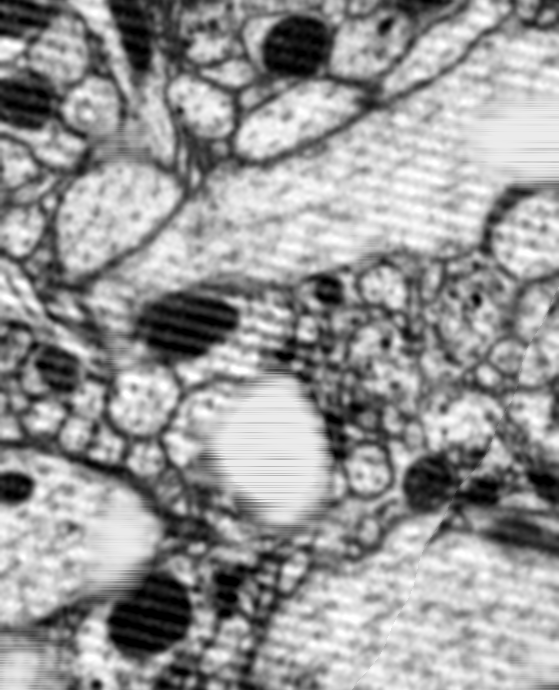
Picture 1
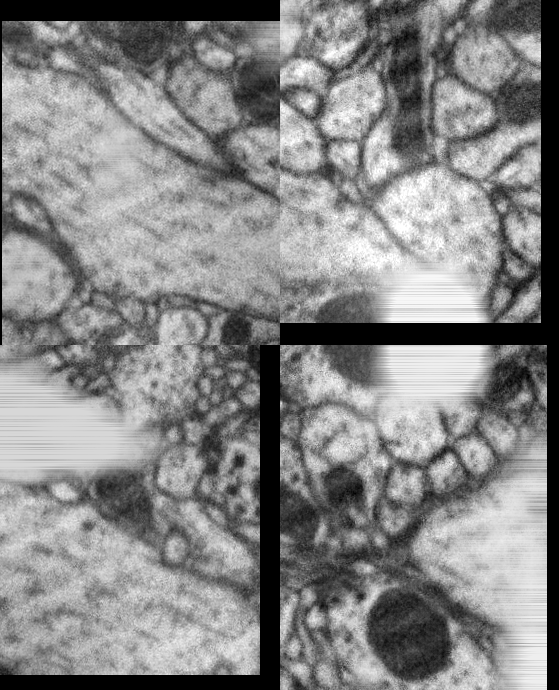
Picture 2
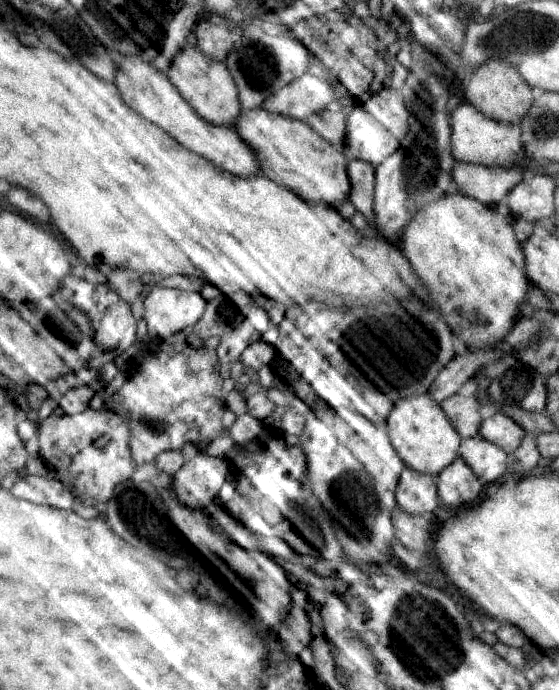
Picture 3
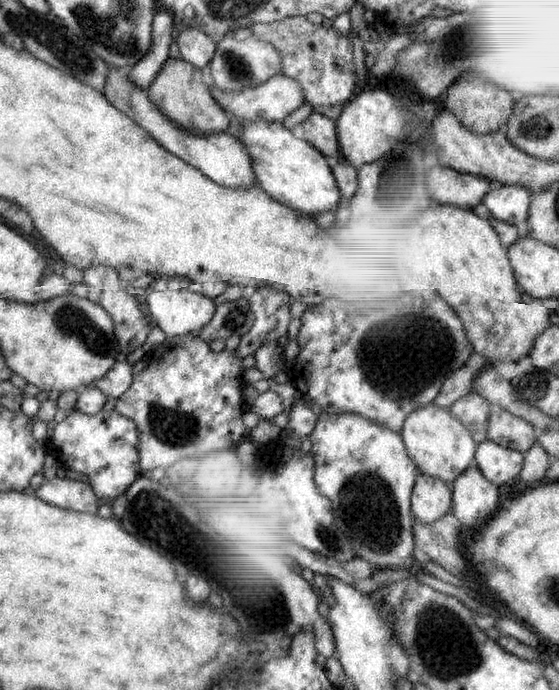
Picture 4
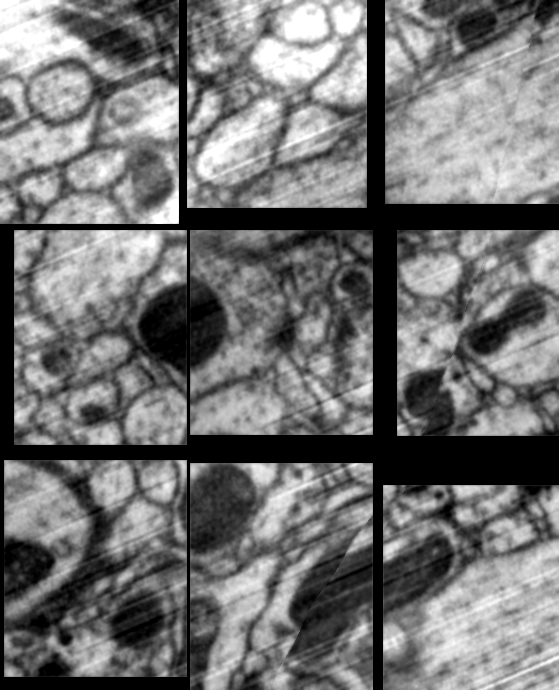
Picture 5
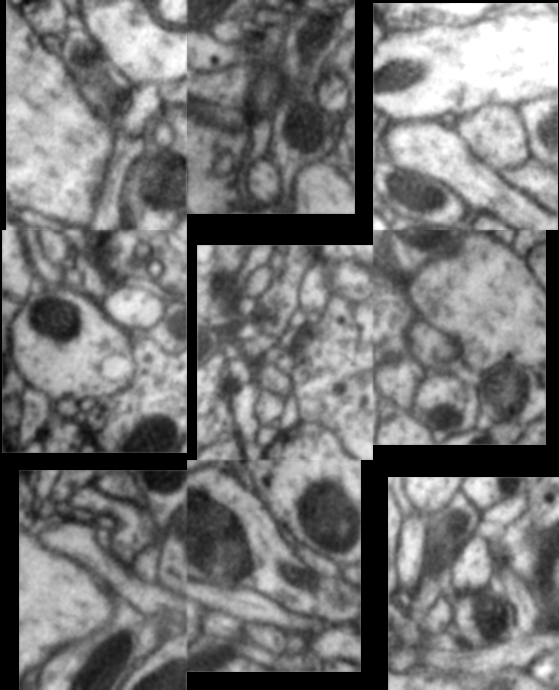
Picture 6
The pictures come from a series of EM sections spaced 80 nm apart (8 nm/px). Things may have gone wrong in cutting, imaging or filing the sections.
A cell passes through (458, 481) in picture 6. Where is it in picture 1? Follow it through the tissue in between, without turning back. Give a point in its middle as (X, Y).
(140, 401)

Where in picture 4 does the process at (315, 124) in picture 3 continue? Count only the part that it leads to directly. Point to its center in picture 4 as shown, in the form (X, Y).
(319, 130)

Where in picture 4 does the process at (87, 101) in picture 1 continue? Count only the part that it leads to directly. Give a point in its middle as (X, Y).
(492, 155)

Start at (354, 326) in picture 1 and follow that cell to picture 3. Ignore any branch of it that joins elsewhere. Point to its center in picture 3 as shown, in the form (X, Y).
(231, 346)

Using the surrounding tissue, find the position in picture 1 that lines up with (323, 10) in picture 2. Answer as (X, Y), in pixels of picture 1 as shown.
(226, 12)

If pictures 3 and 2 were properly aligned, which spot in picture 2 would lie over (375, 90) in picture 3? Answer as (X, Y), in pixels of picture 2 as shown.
(357, 68)

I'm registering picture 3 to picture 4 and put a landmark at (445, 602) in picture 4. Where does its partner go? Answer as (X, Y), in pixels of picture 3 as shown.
(428, 602)

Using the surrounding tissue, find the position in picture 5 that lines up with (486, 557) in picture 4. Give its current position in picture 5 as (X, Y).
(98, 530)

